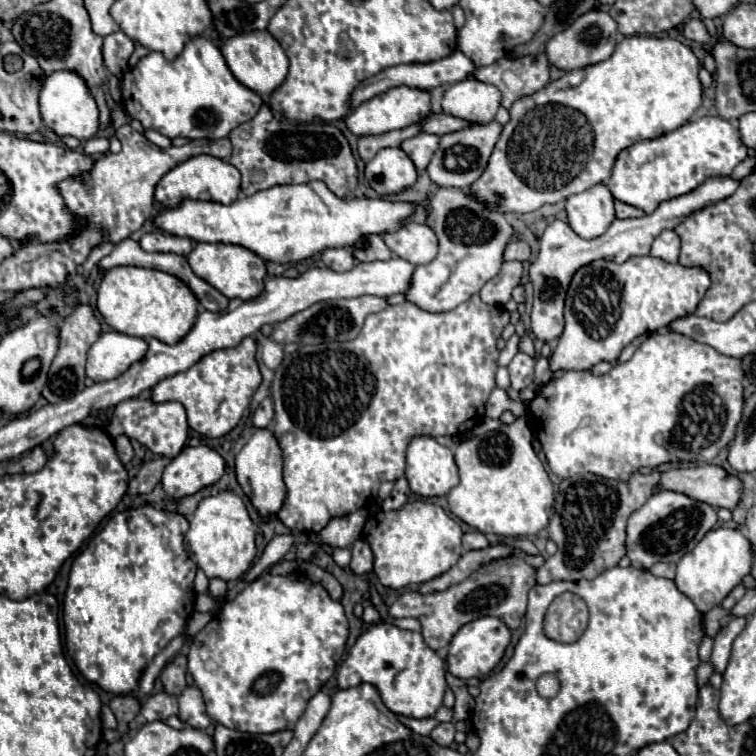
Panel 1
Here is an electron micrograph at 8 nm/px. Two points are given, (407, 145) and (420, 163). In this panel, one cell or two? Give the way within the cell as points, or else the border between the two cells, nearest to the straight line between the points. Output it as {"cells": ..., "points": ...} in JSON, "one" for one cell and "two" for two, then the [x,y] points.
{"cells":"one","points":[[421,147]]}

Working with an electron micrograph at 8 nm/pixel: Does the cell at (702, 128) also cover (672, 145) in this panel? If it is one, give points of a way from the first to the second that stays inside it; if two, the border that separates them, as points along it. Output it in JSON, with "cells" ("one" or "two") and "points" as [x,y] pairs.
{"cells":"one","points":[[687,141]]}

